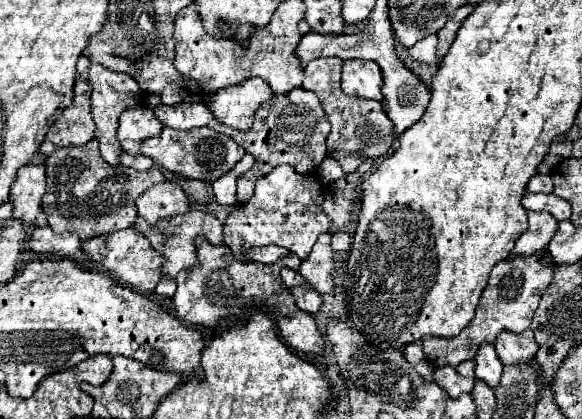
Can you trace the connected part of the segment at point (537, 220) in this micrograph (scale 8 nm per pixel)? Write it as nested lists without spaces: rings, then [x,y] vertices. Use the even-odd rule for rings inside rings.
[[[529,213],[529,229],[517,239],[513,253],[509,259],[515,259],[519,255],[531,255],[539,249],[545,249],[555,235],[557,221],[549,213]]]

